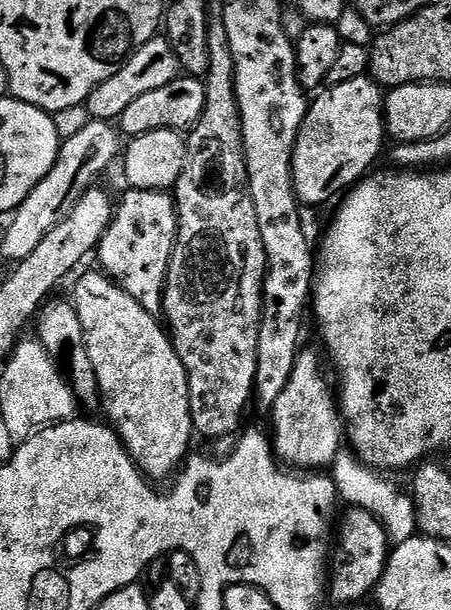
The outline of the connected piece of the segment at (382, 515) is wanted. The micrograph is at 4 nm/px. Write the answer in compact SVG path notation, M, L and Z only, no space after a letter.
M341 452L335 458L333 467L335 486L339 489L339 497L348 507L359 507L369 512L382 524L388 539L398 544L413 537L415 526L415 500L406 489L403 490L394 482L394 477L378 470L372 470L364 462L359 461L354 453Z

